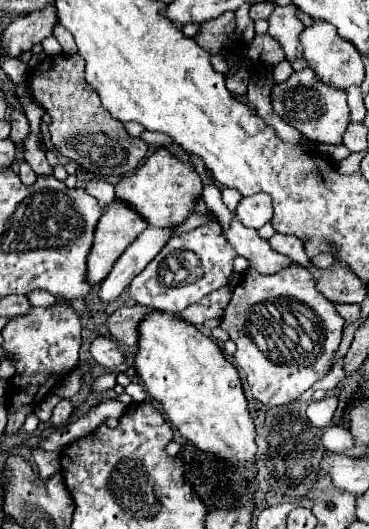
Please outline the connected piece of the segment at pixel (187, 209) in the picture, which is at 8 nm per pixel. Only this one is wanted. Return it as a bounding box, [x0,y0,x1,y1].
[115,150,201,226]

